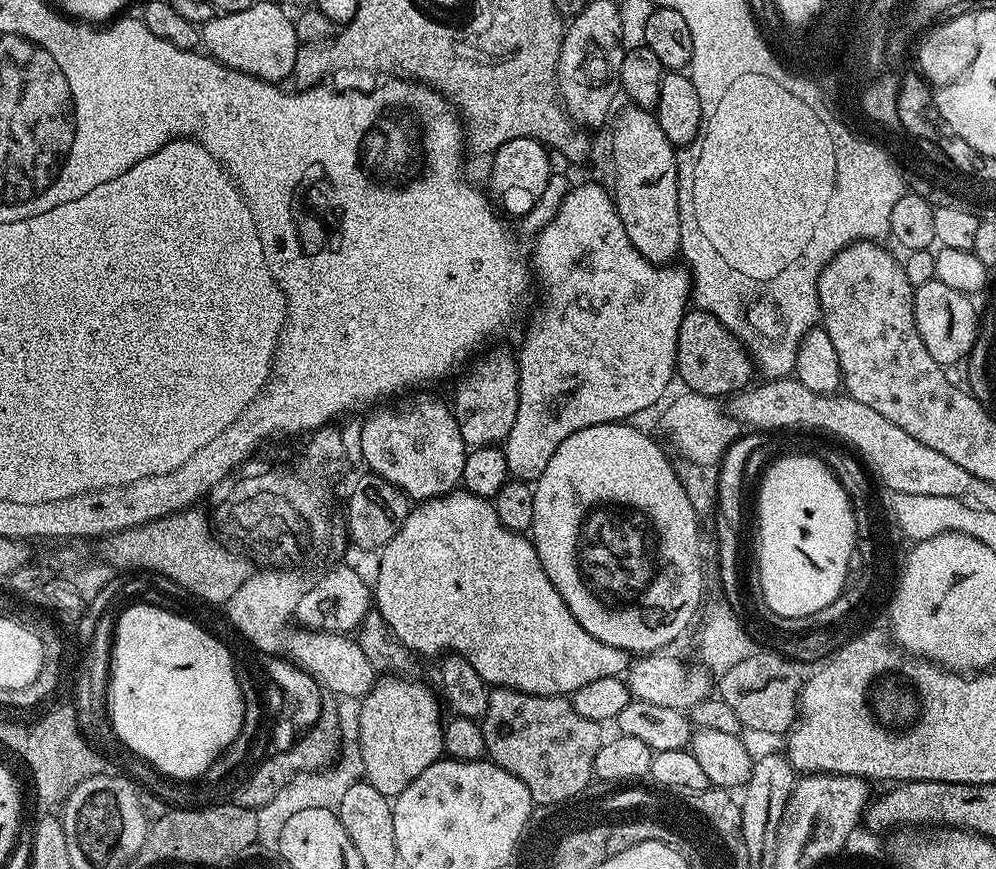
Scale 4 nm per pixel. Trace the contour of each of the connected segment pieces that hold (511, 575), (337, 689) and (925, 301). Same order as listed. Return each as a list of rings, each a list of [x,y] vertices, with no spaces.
[[[453,490],[447,496],[439,496],[433,500],[417,503],[409,511],[406,522],[402,522],[402,530],[398,530],[398,534],[394,534],[394,538],[390,538],[390,542],[385,548],[379,549],[378,555],[380,565],[376,570],[374,581],[375,611],[382,614],[386,626],[391,632],[420,658],[456,653],[470,662],[471,666],[474,666],[474,670],[481,675],[488,686],[513,688],[535,696],[571,697],[573,692],[578,691],[582,686],[587,686],[589,682],[595,682],[598,678],[623,677],[627,673],[630,654],[618,646],[606,646],[606,642],[598,642],[598,638],[594,638],[594,634],[590,634],[586,630],[582,630],[582,626],[578,626],[574,614],[570,614],[566,602],[562,602],[562,594],[558,594],[558,590],[554,590],[554,582],[550,582],[546,570],[542,570],[538,550],[532,545],[531,539],[523,532],[506,530],[506,526],[502,526],[498,522],[496,506],[491,499],[476,496],[473,492]]]
[[[308,631],[302,636],[293,637],[290,644],[288,656],[305,671],[309,673],[320,684],[320,687],[337,697],[349,696],[353,702],[359,701],[370,691],[373,684],[378,679],[378,674],[374,671],[369,662],[366,662],[366,654],[362,654],[359,643],[351,635],[343,632],[314,632]]]
[[[938,279],[914,289],[914,318],[918,334],[922,334],[922,342],[926,342],[930,358],[934,358],[939,364],[958,362],[959,359],[967,357],[975,346],[978,321],[976,322],[976,308],[972,305],[972,300],[971,295],[954,290]]]

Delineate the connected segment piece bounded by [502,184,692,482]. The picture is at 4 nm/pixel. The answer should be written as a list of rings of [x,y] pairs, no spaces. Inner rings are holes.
[[[580,184],[569,187],[564,201],[558,206],[555,218],[545,228],[541,228],[535,237],[532,252],[530,248],[530,268],[534,273],[534,280],[541,284],[544,289],[540,292],[540,309],[536,317],[528,324],[528,333],[524,336],[524,345],[518,351],[518,367],[520,370],[520,393],[518,394],[518,415],[514,418],[514,427],[510,430],[508,437],[504,439],[503,449],[506,454],[506,466],[509,477],[517,480],[535,482],[546,470],[554,450],[570,434],[578,434],[578,430],[586,430],[590,426],[599,424],[614,424],[617,422],[628,422],[639,412],[652,408],[664,396],[668,383],[677,375],[676,347],[678,346],[678,330],[682,324],[685,313],[690,308],[690,297],[692,295],[692,274],[687,267],[673,262],[663,266],[650,262],[634,250],[626,230],[622,226],[620,216],[616,212],[616,201],[613,193],[607,187],[600,184]]]

